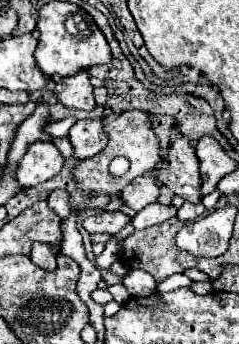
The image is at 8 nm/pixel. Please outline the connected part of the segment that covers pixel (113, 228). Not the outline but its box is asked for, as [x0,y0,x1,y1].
[83,211,131,235]

